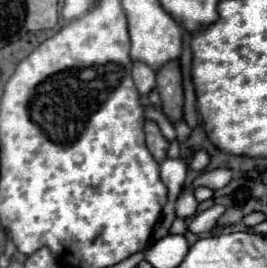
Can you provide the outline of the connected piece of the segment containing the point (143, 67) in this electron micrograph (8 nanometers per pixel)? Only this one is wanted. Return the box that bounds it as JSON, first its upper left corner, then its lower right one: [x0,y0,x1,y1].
[133,62,157,96]

